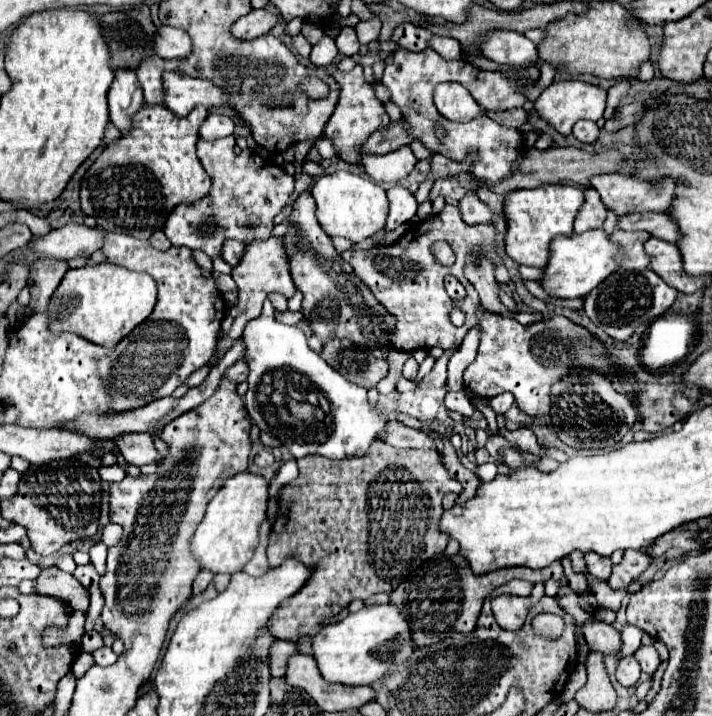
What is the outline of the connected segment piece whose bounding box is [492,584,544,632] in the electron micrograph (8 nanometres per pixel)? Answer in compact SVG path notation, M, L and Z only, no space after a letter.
M534 584L534 590L530 596L522 598L522 596L514 596L514 594L504 594L504 596L496 596L492 600L492 612L496 622L506 628L506 630L520 630L526 622L526 616L530 612L530 608L544 596L544 584Z

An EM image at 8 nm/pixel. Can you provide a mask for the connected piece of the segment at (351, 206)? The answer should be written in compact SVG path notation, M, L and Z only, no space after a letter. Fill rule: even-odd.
M338 170L334 174L316 178L310 192L316 200L318 222L330 238L342 236L352 242L362 242L364 238L372 236L380 228L384 228L384 224L386 224L386 210L388 210L386 190L380 184L376 184L364 176L356 176L346 170Z

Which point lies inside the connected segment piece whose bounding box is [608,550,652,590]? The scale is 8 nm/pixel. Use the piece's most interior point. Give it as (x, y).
(634, 562)

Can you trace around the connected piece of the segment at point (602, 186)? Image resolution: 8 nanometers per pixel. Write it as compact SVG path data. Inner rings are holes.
M600 174L590 180L602 204L618 216L630 212L666 212L670 208L676 182L644 182L628 174Z

